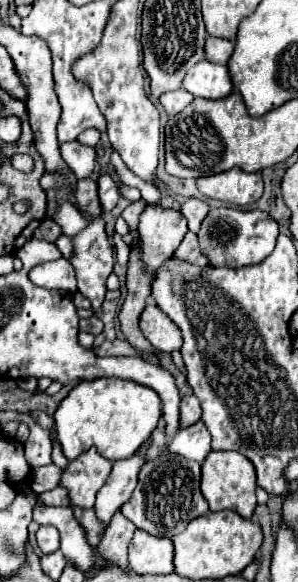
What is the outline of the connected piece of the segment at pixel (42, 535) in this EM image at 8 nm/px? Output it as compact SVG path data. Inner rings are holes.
M41 525L39 531L35 533L35 539L43 553L53 553L59 549L59 535L57 535L57 529L51 525Z

